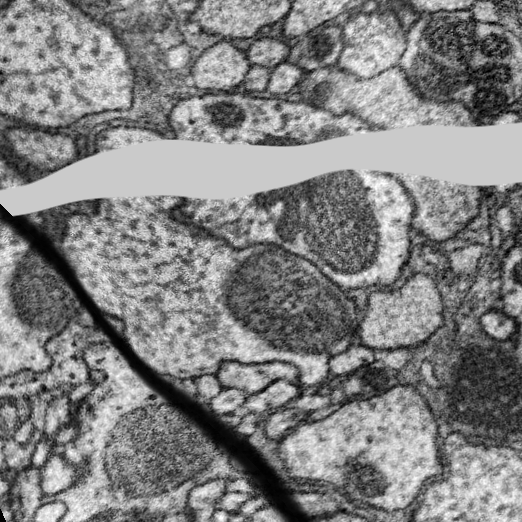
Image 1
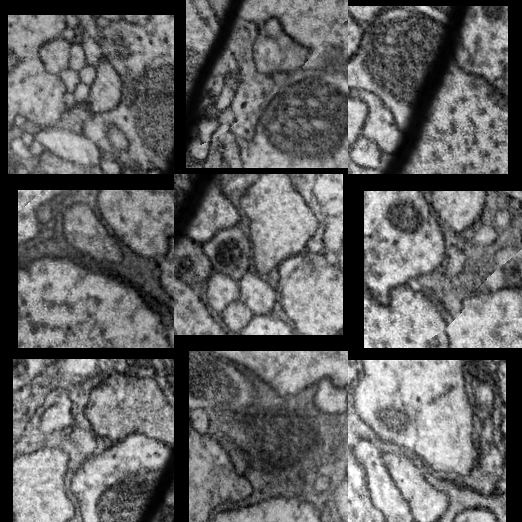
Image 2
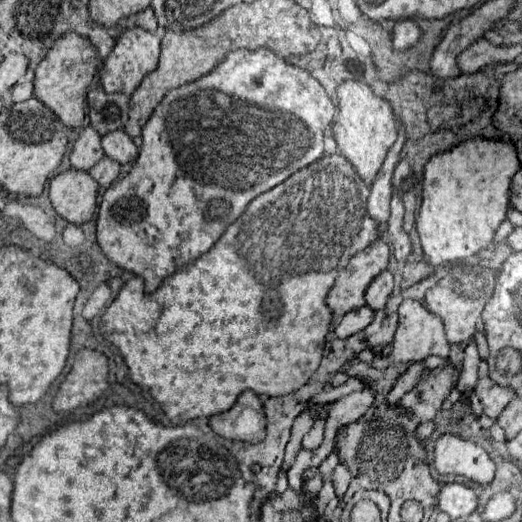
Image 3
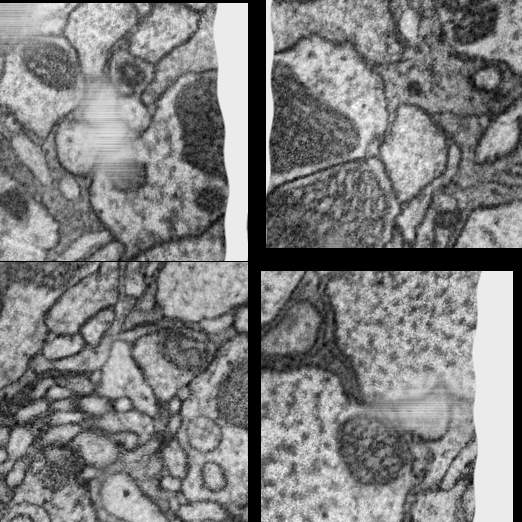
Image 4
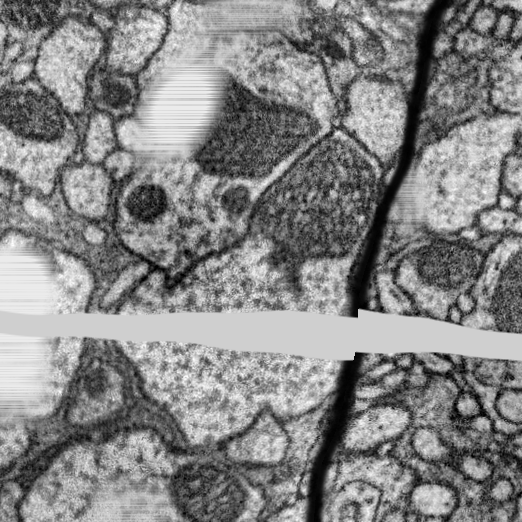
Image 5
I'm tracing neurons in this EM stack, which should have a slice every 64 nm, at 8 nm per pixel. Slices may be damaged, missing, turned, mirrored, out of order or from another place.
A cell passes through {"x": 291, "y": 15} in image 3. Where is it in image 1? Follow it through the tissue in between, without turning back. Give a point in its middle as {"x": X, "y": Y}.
{"x": 447, "y": 201}

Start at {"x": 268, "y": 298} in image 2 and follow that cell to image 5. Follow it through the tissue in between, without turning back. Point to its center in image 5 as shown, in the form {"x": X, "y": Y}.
{"x": 101, "y": 139}

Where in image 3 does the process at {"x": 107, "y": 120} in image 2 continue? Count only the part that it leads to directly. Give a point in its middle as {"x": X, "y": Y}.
{"x": 382, "y": 452}

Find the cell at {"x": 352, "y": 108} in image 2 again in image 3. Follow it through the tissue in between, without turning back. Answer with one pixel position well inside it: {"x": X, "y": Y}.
{"x": 377, "y": 294}

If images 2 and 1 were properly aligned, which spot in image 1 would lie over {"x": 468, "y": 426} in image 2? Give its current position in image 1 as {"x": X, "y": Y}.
{"x": 335, "y": 420}

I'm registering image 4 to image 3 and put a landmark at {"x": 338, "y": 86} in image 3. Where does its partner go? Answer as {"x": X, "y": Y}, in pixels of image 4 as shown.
{"x": 399, "y": 107}

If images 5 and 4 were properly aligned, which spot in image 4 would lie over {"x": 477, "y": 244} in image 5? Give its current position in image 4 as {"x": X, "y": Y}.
{"x": 214, "y": 337}

